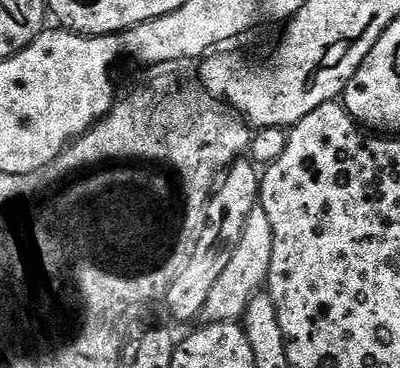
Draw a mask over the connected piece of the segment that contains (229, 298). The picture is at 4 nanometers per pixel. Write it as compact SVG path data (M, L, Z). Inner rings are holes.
M257 206L254 210L250 210L250 218L246 218L240 244L234 250L226 270L222 270L218 282L214 282L214 290L210 290L210 298L206 298L203 319L208 322L239 321L246 306L265 287L270 270L270 258L273 254L274 230L270 230L270 218L266 218L264 208Z

